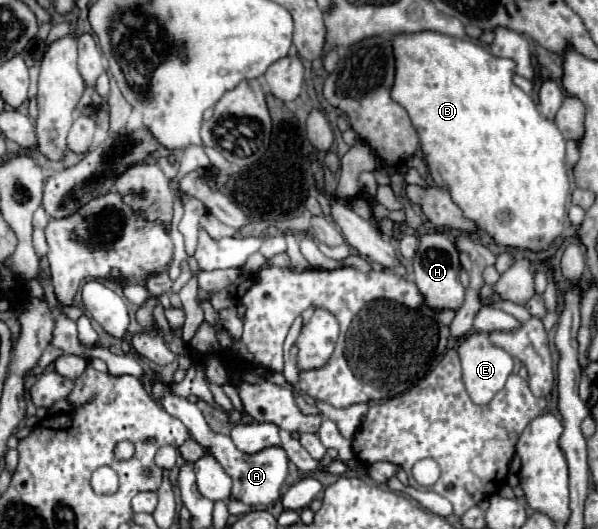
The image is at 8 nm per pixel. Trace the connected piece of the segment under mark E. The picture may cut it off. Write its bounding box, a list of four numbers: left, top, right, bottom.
[458,332,514,404]

